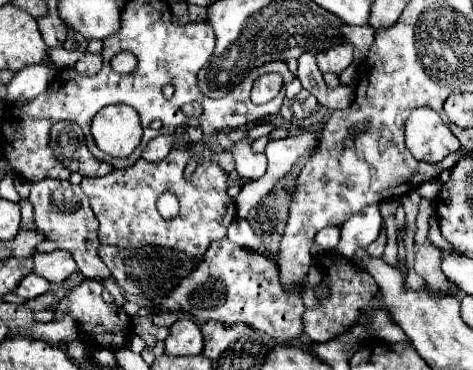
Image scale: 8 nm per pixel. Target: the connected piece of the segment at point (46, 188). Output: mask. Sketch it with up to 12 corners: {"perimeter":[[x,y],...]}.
{"perimeter":[[31,183],[35,225],[73,255],[87,279],[97,257],[99,221],[79,185]]}

